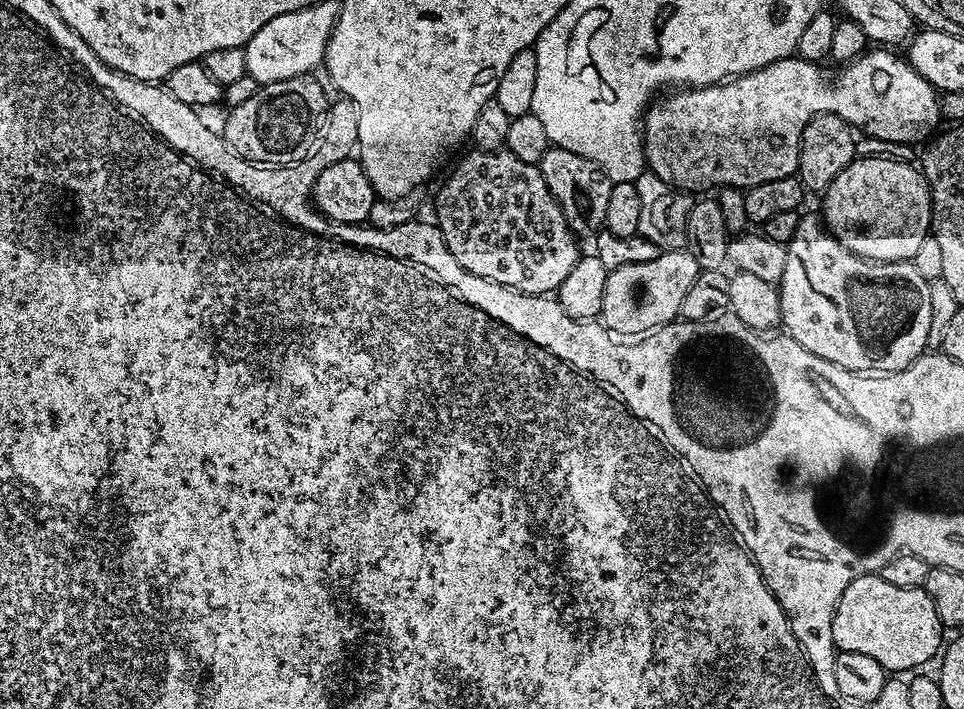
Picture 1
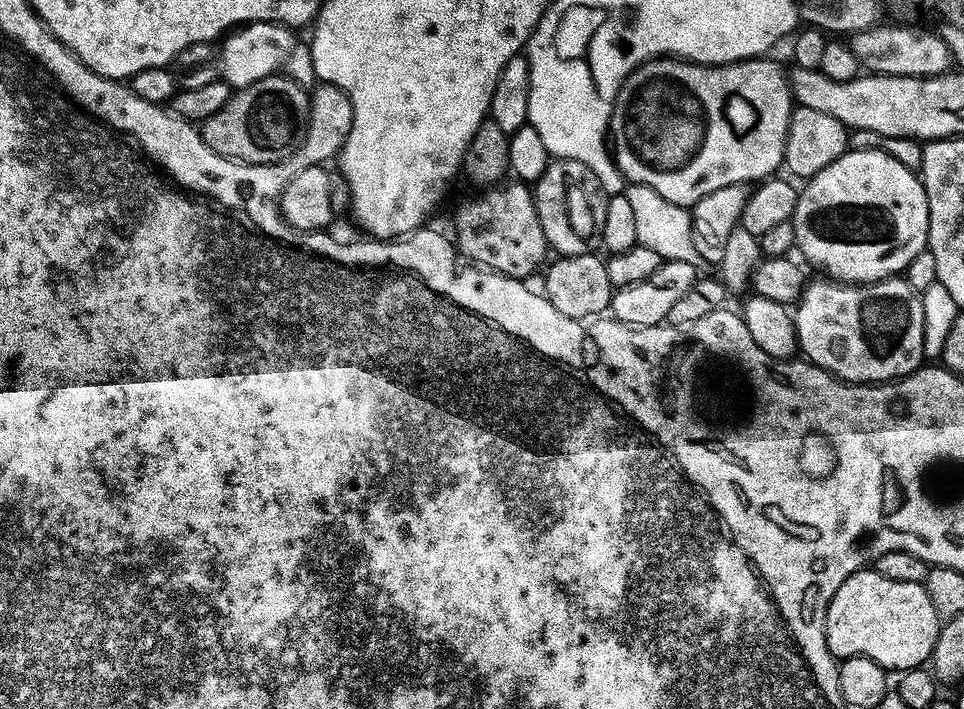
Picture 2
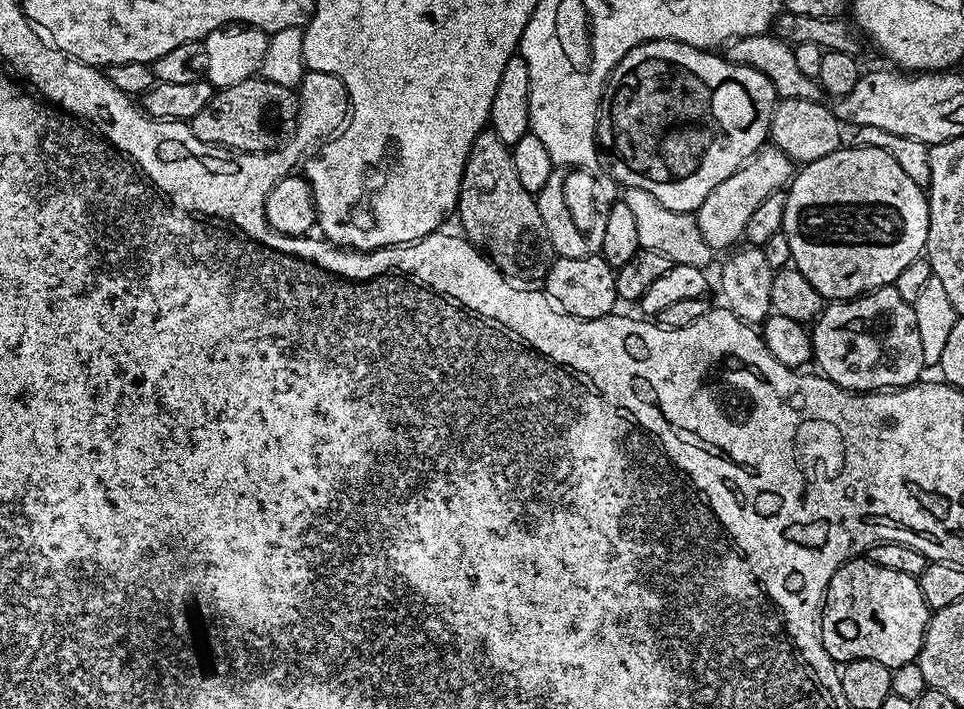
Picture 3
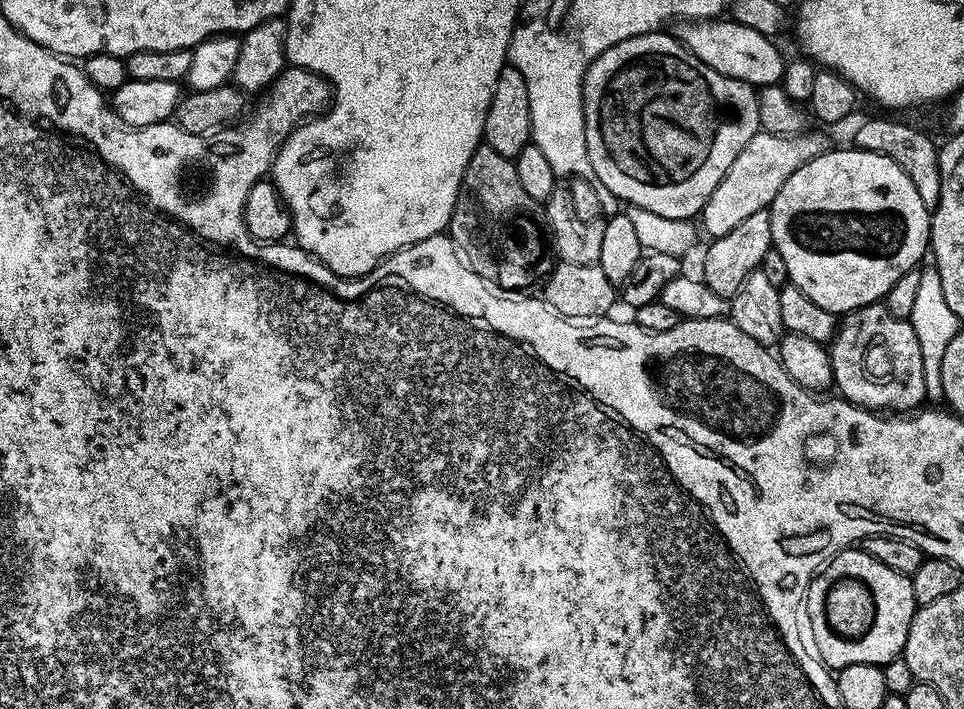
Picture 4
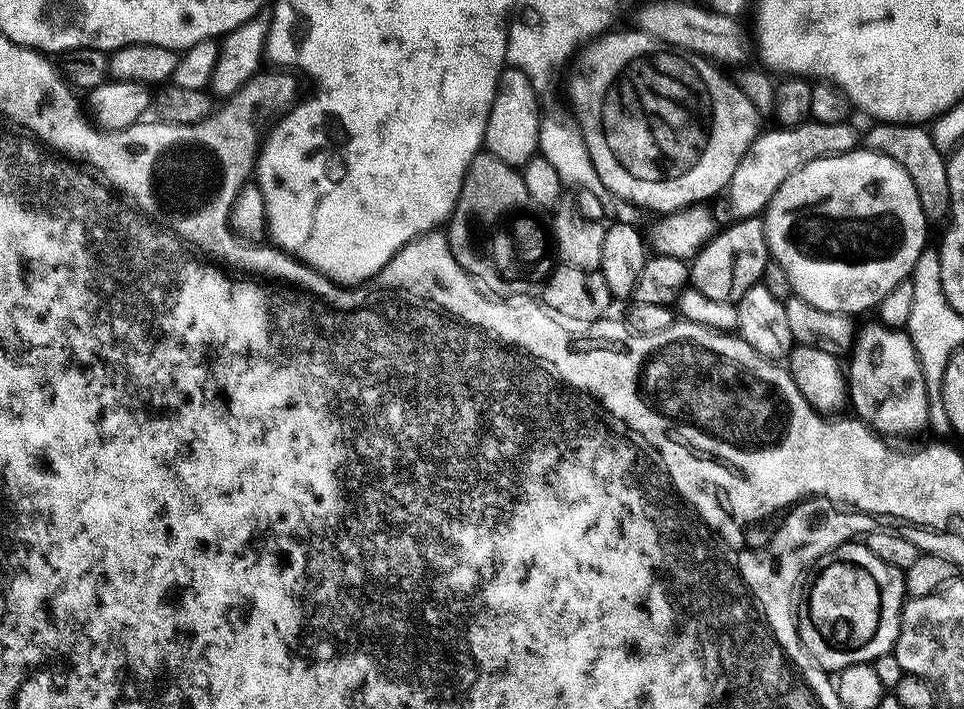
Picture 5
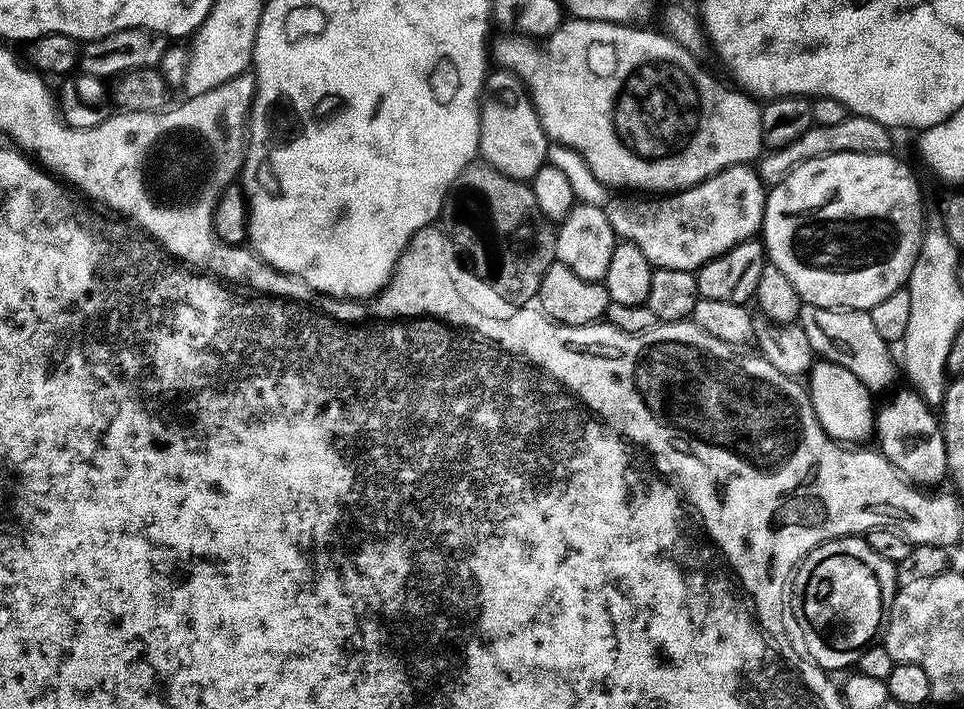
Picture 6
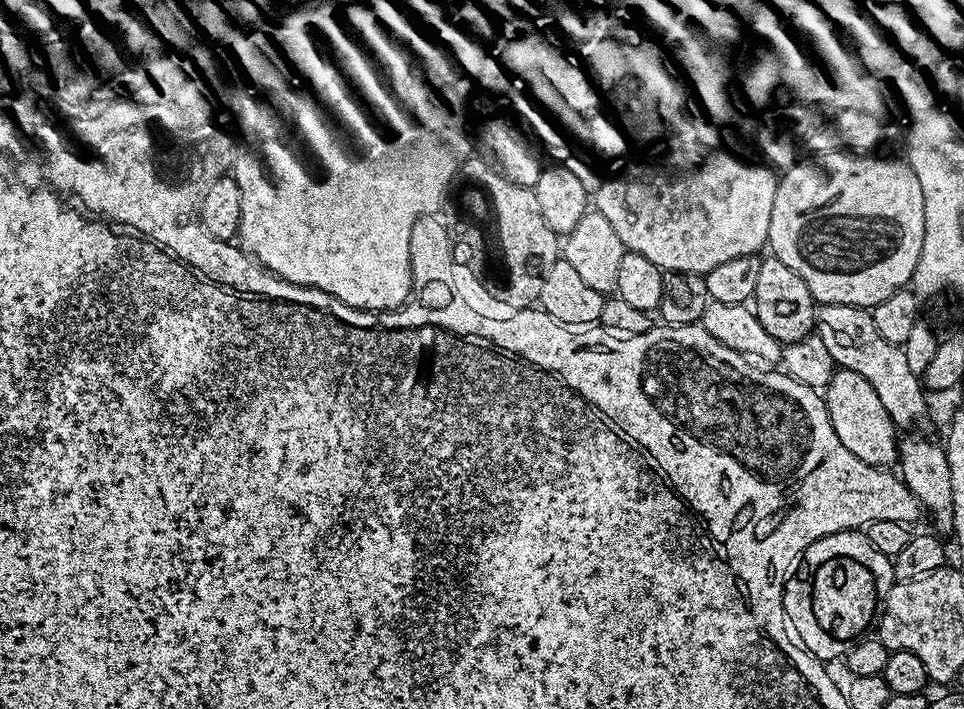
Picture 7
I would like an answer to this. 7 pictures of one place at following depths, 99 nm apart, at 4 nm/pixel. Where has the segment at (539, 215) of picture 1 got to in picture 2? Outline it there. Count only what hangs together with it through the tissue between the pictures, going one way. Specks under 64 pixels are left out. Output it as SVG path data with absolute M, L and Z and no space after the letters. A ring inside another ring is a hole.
M500 182L495 186L485 187L477 196L472 196L457 206L454 243L461 256L479 267L501 272L503 276L528 278L531 272L538 271L537 273L539 273L545 267L550 256L550 245L543 227L540 225L533 189L524 182L508 183Z

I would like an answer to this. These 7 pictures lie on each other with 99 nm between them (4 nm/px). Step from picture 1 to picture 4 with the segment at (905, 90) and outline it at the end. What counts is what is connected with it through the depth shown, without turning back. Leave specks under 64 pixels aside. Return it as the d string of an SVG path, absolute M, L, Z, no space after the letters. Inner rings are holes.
M653 30L626 38L614 46L610 46L596 59L586 70L584 75L584 121L586 122L586 150L588 161L594 170L598 184L601 184L612 196L625 200L625 205L645 208L654 214L662 215L664 218L689 220L699 217L703 213L710 194L722 182L726 170L734 166L734 158L742 154L742 146L754 138L756 132L761 131L760 119L758 118L758 92L751 84L726 78L718 74L718 70L710 70L706 62L699 60L687 46L681 44L675 35L664 33L664 30Z

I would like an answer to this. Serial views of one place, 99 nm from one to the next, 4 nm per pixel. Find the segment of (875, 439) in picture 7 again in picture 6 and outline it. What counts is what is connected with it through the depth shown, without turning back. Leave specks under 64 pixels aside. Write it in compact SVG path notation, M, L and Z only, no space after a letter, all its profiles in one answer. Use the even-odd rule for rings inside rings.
M817 359L806 373L806 389L822 430L833 440L864 442L874 432L874 404L868 385L833 360Z

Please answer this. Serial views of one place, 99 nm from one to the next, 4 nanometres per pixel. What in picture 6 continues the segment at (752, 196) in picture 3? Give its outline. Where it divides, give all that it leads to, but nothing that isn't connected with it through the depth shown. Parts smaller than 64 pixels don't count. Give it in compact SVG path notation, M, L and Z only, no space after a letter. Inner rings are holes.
M850 114L835 126L813 124L806 134L799 136L781 148L765 151L758 160L758 175L765 185L771 186L802 162L819 156L829 156L839 152L888 152L891 149L893 133L879 124L874 118Z

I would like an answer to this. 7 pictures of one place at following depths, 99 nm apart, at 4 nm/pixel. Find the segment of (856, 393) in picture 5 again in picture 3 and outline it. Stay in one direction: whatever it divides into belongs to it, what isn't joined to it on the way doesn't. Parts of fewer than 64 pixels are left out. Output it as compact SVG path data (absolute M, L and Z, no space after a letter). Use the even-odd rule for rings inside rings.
M894 286L876 288L873 292L866 292L863 296L855 296L852 300L829 303L811 325L810 335L812 337L814 364L820 367L817 369L838 386L848 389L849 392L882 392L894 388L906 388L909 384L917 383L921 379L920 371L925 371L926 368L924 359L922 358L922 342L918 338L918 318L914 318L914 310L911 304L907 304L904 301Z

